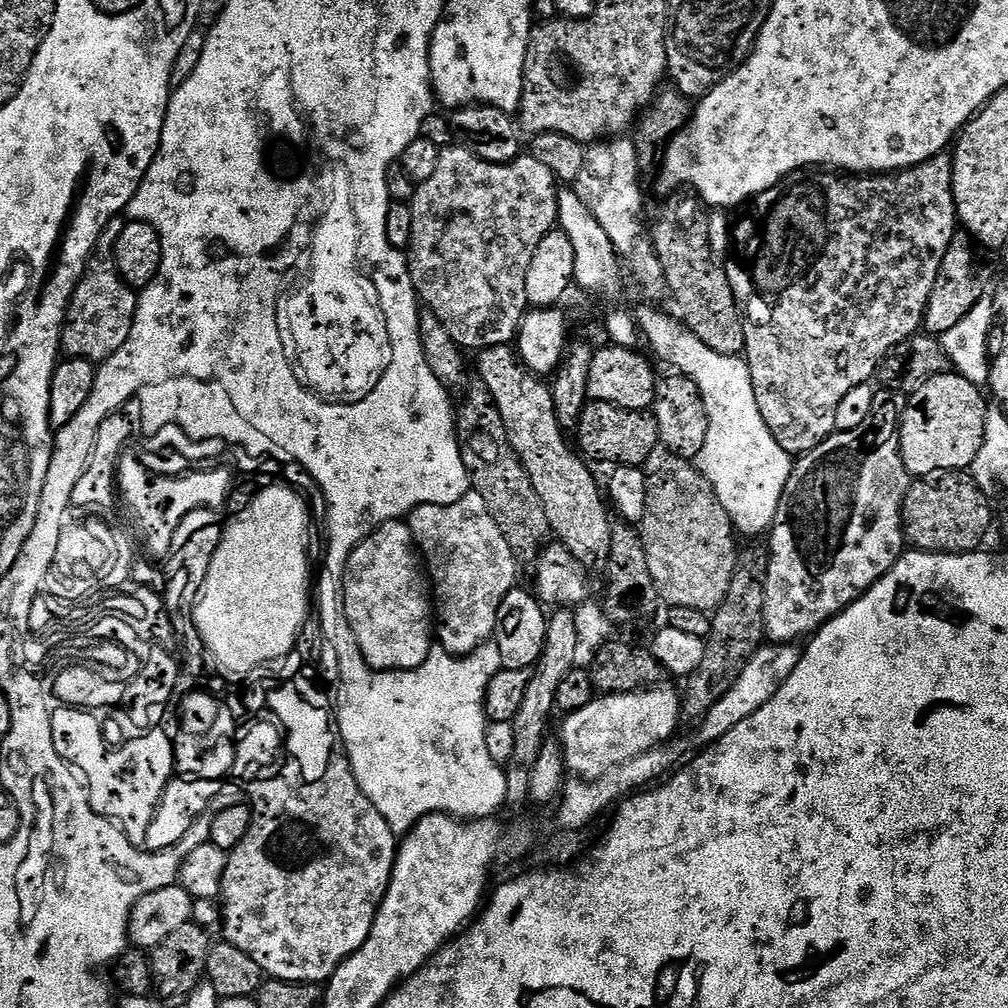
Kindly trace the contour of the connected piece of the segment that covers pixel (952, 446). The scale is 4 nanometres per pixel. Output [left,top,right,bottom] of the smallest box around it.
[900,370,988,478]

